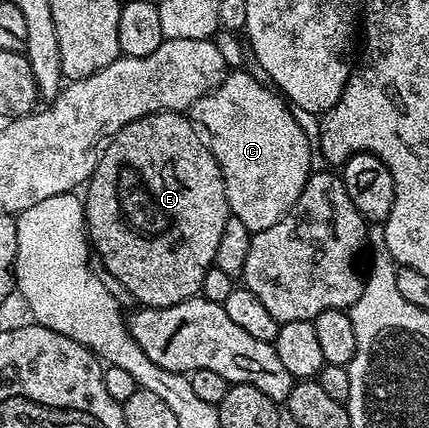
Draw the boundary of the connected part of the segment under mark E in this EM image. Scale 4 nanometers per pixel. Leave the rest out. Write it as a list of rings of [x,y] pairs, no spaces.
[[[161,110],[159,114],[144,116],[132,124],[128,124],[115,138],[111,138],[110,145],[102,153],[102,159],[98,162],[96,172],[90,177],[89,183],[85,187],[84,205],[86,208],[86,233],[97,261],[98,258],[102,261],[103,268],[138,301],[138,304],[143,307],[154,306],[155,308],[175,306],[184,300],[195,297],[201,291],[204,276],[214,265],[216,248],[220,245],[224,224],[232,217],[230,205],[226,199],[226,185],[222,179],[222,169],[218,167],[217,160],[202,141],[202,136],[198,133],[194,123],[185,113],[173,110]]]

